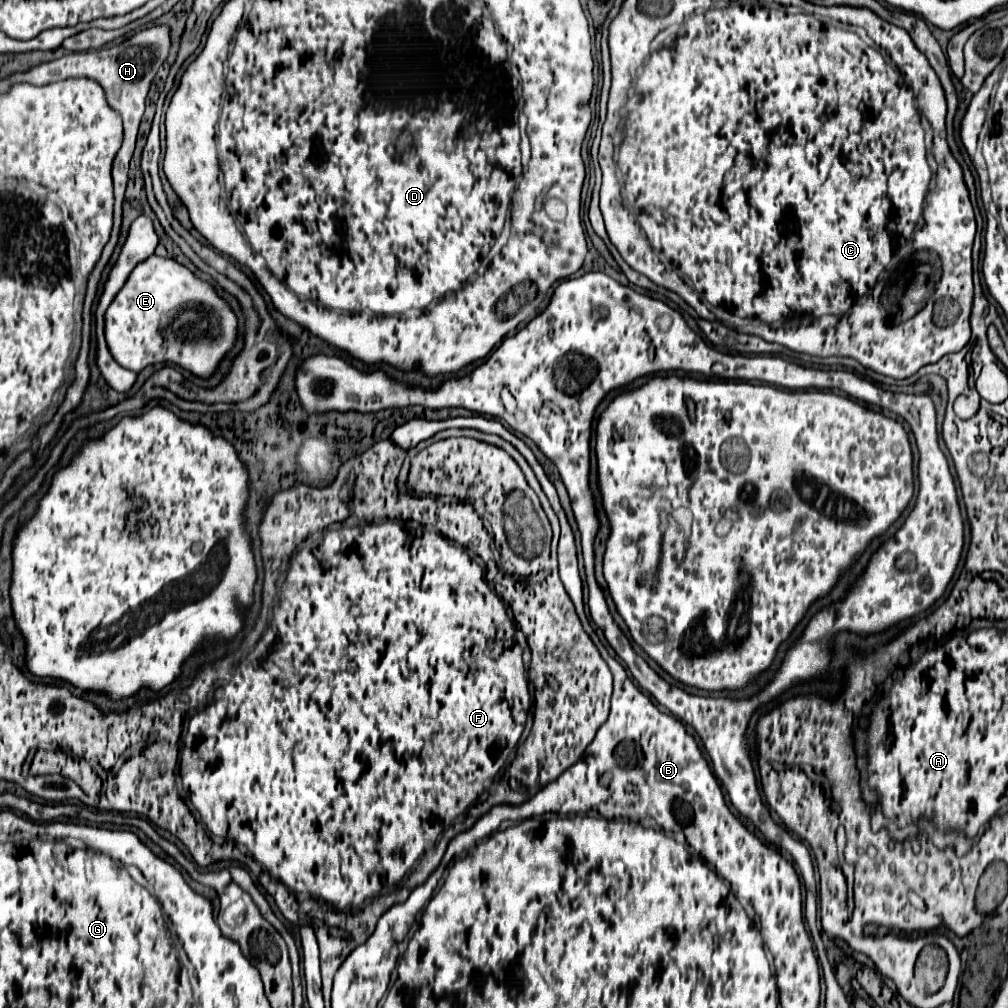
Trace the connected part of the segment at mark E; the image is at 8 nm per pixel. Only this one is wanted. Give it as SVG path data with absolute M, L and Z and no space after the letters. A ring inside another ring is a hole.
M150 256L148 260L140 262L106 312L108 348L112 350L116 362L132 372L142 372L152 364L174 364L206 380L216 372L218 364L234 348L238 334L238 318L232 312L230 304L214 290L210 282L200 280L186 266L178 264L172 258Z

